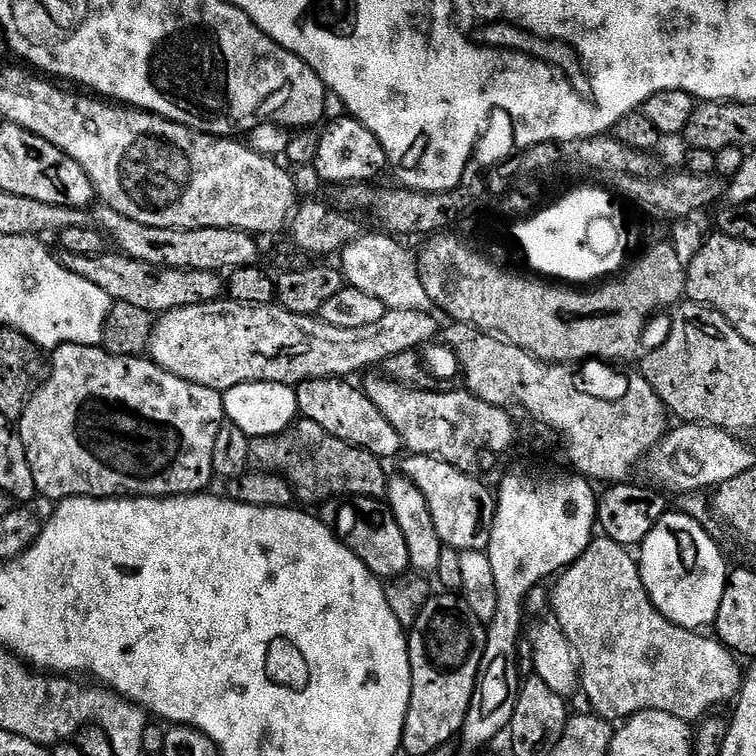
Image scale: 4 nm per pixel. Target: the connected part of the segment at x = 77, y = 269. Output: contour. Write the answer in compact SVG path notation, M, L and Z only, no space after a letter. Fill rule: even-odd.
M61 251L60 265L86 282L94 282L98 290L106 290L113 302L130 302L130 306L139 306L153 314L163 314L175 308L209 304L221 299L226 292L226 280L219 272L202 270L189 272L183 268L156 268L144 260L135 260L123 254L105 254L103 256L83 256Z

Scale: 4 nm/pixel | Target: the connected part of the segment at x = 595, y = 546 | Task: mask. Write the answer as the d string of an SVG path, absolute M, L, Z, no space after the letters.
M607 538L593 539L588 549L573 564L569 564L567 568L559 573L558 579L555 581L555 583L557 582L556 589L552 592L552 608L556 611L554 620L555 623L559 624L561 630L566 633L568 641L572 643L573 648L576 650L576 659L580 662L582 692L588 695L588 700L592 703L591 711L609 722L620 722L629 716L633 716L639 712L645 712L646 710L662 710L666 714L674 714L674 718L696 722L701 718L707 717L713 710L719 709L716 708L719 704L724 704L727 700L729 702L735 701L742 687L741 661L733 653L729 652L720 643L719 639L713 638L711 635L709 635L710 637L704 636L708 634L701 634L699 631L689 627L683 628L666 619L660 613L659 608L654 606L652 599L649 598L646 586L640 577L640 565L634 559L633 553L631 556L628 552L631 551L625 545L614 542L613 540Z

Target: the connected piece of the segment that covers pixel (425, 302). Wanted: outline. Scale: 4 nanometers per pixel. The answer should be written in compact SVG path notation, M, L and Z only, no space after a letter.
M372 234L376 236L357 235L349 241L339 253L339 267L344 273L344 279L349 285L362 294L370 294L370 298L378 298L385 309L420 310L427 309L430 301L426 290L422 287L420 275L416 269L413 253L403 248L399 239L387 234Z

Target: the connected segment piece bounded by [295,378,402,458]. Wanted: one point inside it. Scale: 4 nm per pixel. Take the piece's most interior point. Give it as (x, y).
(341, 409)

